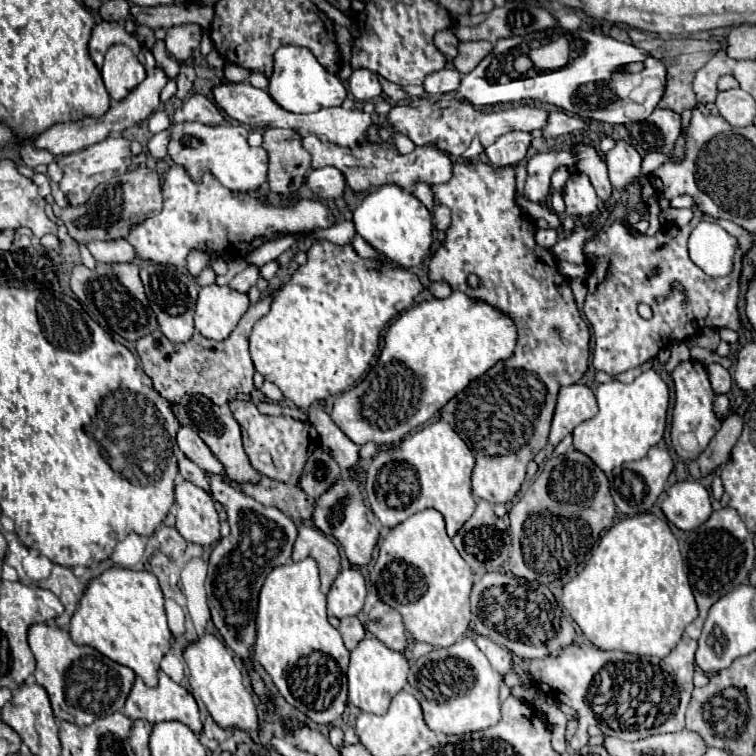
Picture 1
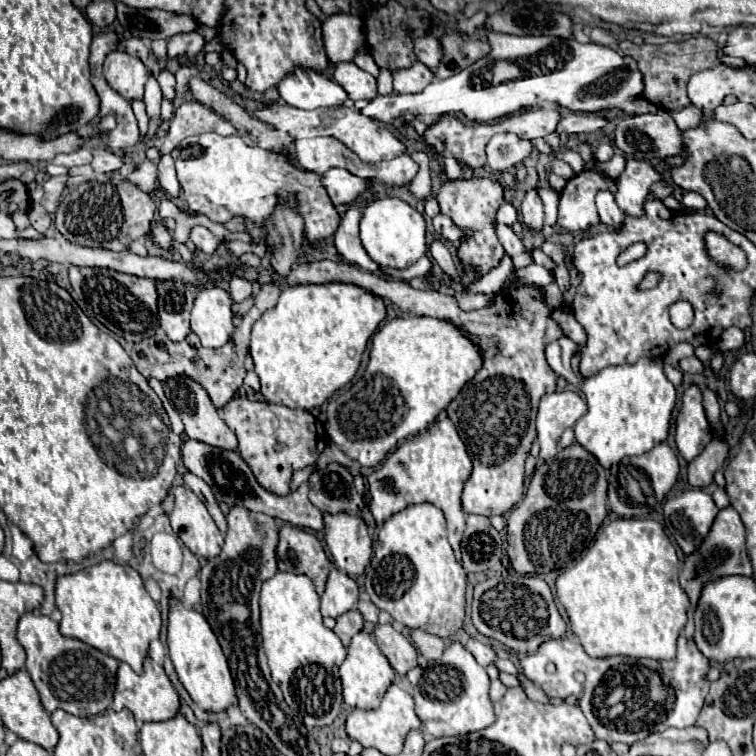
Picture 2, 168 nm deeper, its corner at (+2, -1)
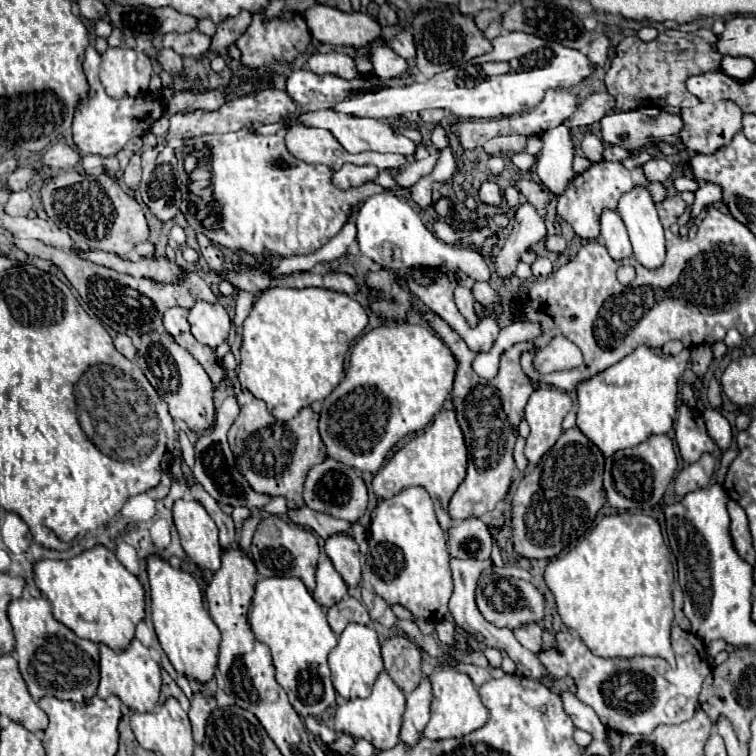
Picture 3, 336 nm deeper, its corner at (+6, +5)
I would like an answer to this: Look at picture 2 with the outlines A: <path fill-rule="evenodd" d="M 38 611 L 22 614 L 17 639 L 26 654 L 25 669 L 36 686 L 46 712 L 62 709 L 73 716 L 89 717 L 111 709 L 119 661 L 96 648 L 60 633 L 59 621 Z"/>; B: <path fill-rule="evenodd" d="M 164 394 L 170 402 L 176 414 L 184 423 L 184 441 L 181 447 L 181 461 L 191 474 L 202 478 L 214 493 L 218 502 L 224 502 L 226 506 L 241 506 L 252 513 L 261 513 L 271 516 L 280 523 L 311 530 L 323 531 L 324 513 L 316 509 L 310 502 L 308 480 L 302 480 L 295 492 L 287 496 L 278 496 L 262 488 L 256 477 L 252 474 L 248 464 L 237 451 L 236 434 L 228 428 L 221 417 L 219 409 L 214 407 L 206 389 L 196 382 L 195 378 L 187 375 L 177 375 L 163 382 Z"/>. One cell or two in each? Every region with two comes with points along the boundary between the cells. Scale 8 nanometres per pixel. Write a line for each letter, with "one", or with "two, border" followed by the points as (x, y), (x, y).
A: one
B: two, border (184, 438), (197, 439), (216, 447), (236, 451)

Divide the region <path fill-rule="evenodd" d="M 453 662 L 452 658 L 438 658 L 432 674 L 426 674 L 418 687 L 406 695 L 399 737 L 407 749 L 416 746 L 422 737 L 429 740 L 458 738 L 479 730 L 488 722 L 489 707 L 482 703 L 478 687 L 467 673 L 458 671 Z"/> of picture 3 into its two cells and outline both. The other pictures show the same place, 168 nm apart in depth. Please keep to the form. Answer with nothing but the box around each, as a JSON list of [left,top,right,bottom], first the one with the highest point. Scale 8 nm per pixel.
[[423,658,489,740],[399,675,431,749]]

